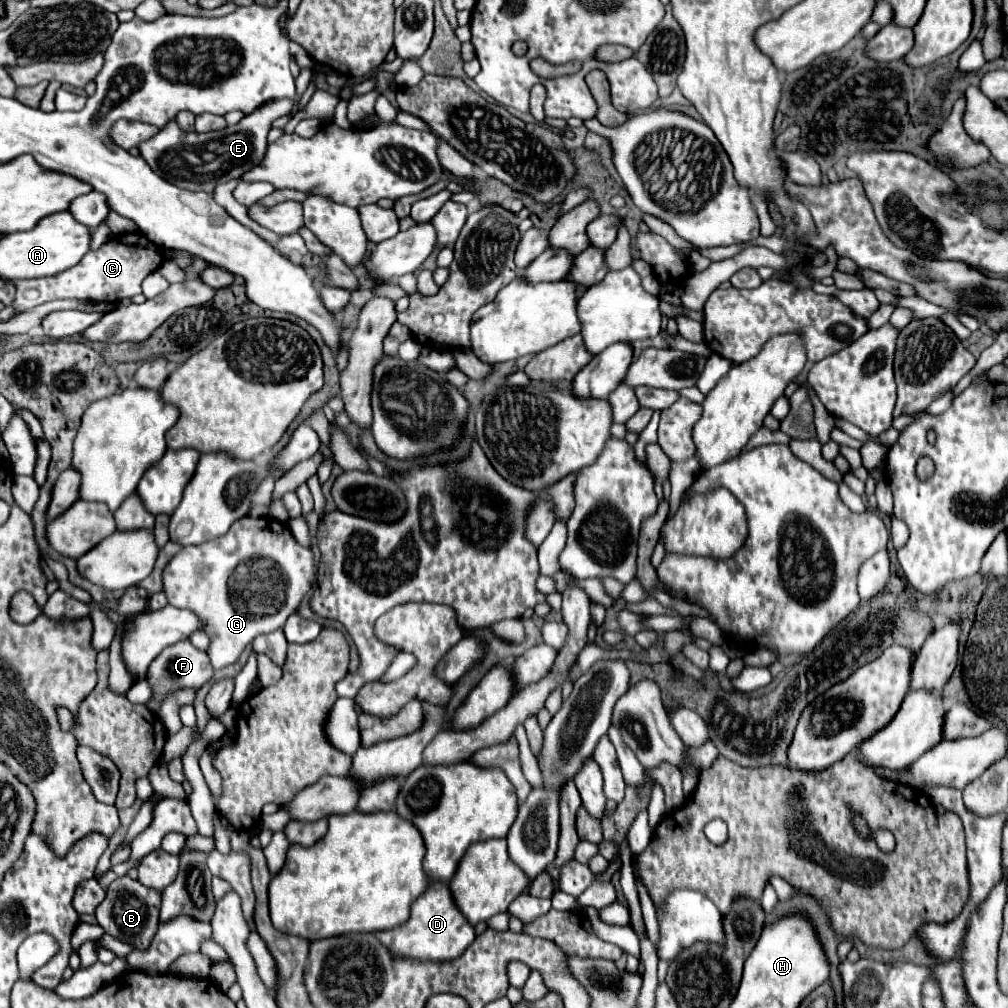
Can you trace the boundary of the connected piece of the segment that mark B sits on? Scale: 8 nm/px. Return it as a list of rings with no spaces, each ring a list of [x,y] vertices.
[[[124,875],[108,887],[106,899],[96,909],[96,921],[104,929],[104,933],[116,937],[122,943],[132,945],[134,949],[146,951],[154,933],[158,931],[158,909],[160,893],[154,893],[154,889],[146,889],[140,881],[134,881],[128,875]]]

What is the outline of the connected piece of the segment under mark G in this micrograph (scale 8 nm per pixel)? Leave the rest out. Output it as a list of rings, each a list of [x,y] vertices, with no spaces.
[[[242,517],[236,521],[226,535],[206,541],[194,547],[182,547],[178,555],[164,567],[162,571],[164,593],[172,607],[186,607],[202,621],[210,621],[210,629],[206,629],[212,639],[208,657],[214,670],[220,670],[236,663],[244,647],[252,643],[258,635],[272,633],[284,625],[284,621],[298,609],[300,601],[317,581],[314,566],[314,553],[296,543],[288,525],[276,521],[274,517]]]

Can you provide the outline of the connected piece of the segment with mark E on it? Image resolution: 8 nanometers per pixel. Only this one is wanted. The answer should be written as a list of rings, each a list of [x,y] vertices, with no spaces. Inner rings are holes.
[[[278,99],[262,105],[254,113],[246,115],[238,125],[230,125],[218,133],[186,133],[176,121],[170,121],[166,129],[158,131],[154,137],[142,141],[140,155],[158,173],[162,179],[184,187],[188,191],[206,191],[212,193],[214,185],[236,181],[246,173],[246,169],[258,165],[266,153],[266,135],[274,119],[284,117],[294,109],[294,99]],[[204,151],[204,153],[202,153]],[[204,155],[204,157],[202,157]]]

